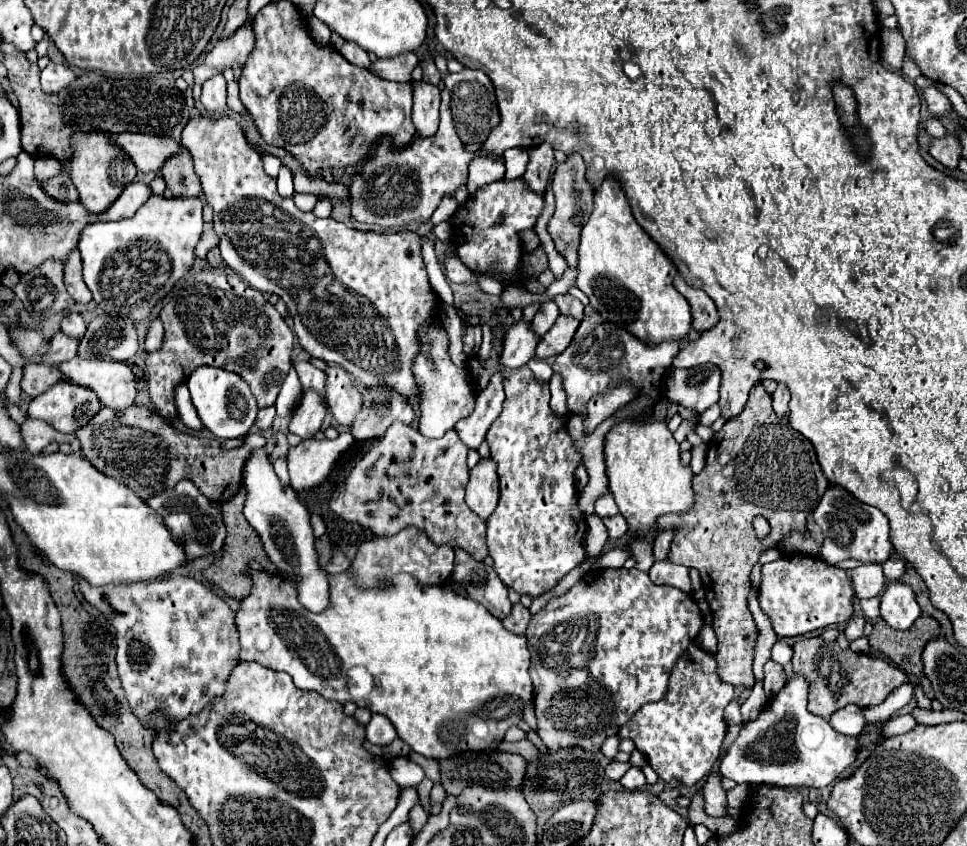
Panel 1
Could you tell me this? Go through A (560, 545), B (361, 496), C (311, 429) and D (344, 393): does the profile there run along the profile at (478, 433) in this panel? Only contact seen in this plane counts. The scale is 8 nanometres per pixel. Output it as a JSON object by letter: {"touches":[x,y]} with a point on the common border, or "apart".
{"A":{"touches":[502,405]},"B":{"touches":[461,439]},"C":"apart","D":"apart"}

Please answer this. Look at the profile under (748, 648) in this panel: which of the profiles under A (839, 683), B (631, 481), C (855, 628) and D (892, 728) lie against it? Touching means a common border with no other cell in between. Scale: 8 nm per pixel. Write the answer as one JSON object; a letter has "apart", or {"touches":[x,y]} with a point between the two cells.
{"A":"apart","B":{"touches":[681,512]},"C":"apart","D":"apart"}

